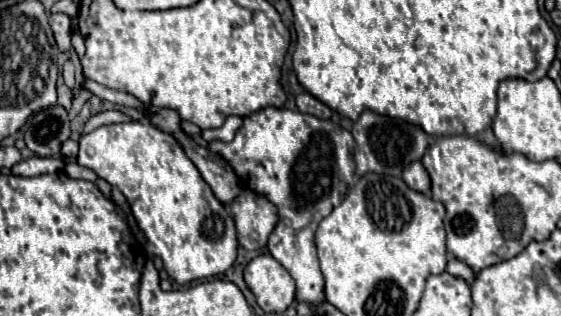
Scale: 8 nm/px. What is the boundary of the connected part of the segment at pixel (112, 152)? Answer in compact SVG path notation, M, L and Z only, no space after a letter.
M128 121L128 123L112 123L94 129L80 139L78 163L92 169L98 177L106 179L112 187L118 187L130 203L130 209L136 217L140 231L148 239L148 253L158 255L164 261L164 269L170 279L184 285L196 279L208 279L224 273L236 261L236 227L232 223L232 215L226 205L222 205L210 185L202 179L196 165L186 157L180 143L170 135L160 131L152 123Z

